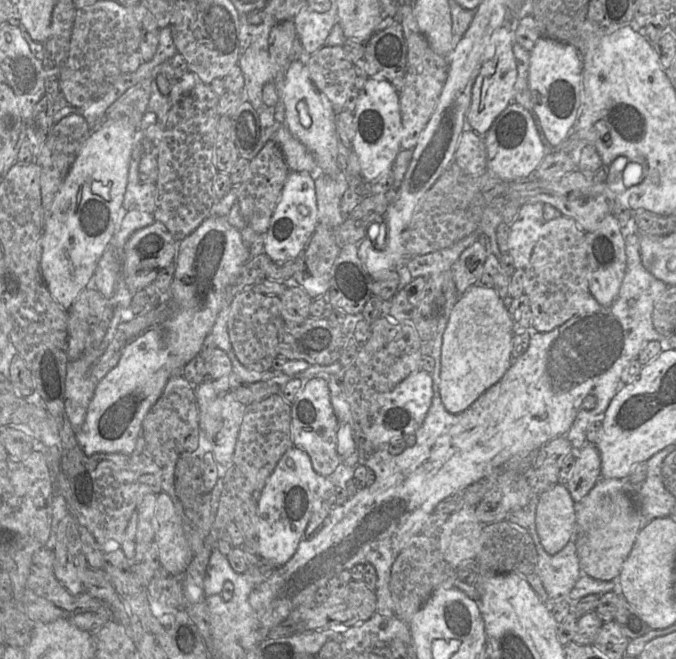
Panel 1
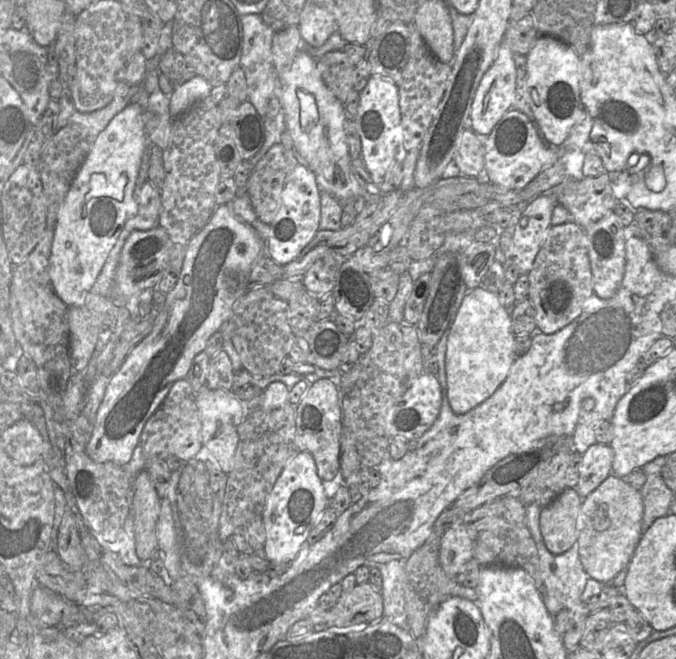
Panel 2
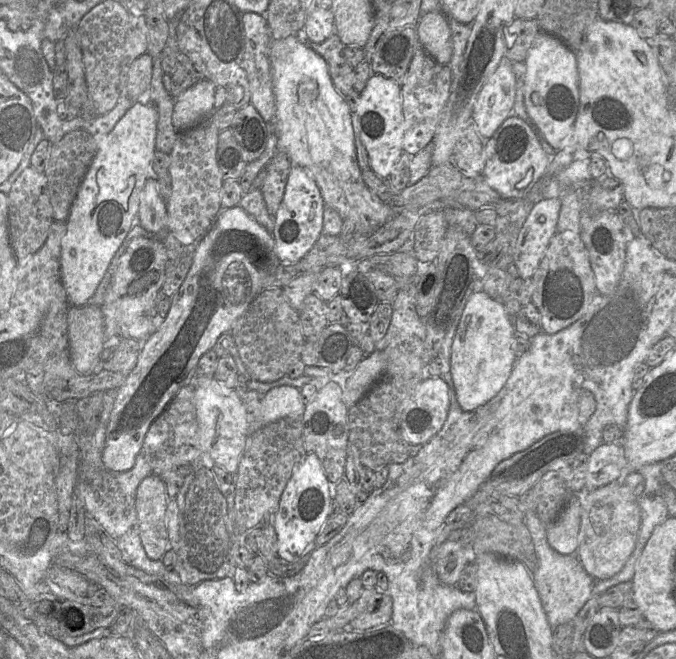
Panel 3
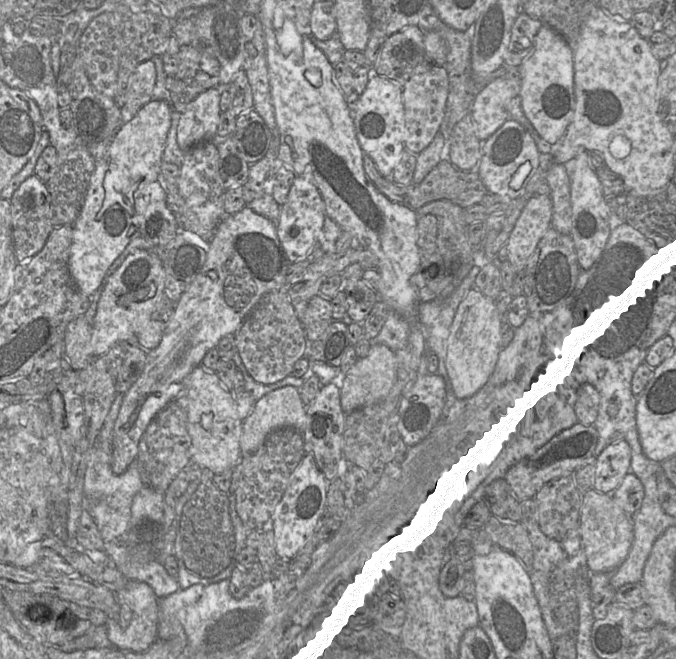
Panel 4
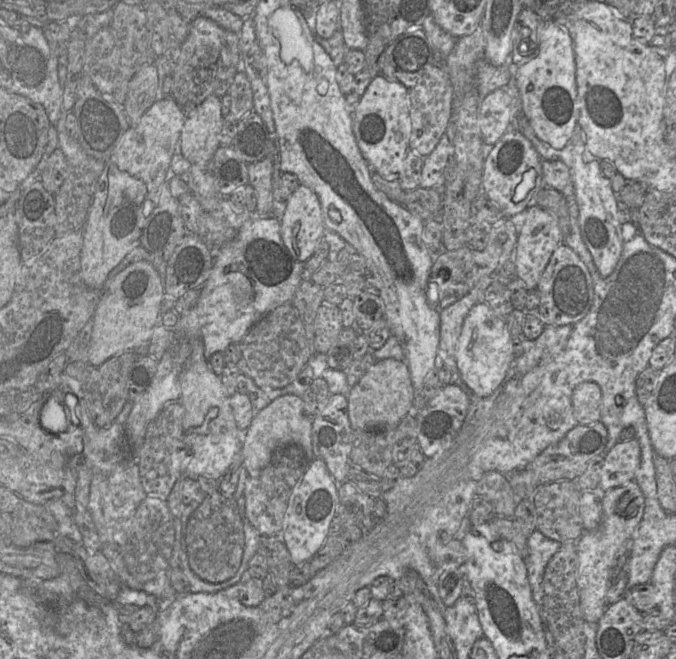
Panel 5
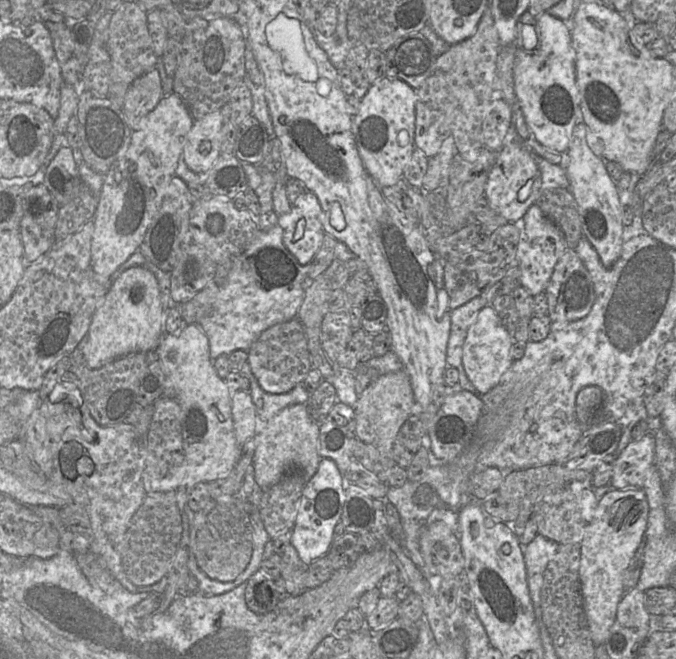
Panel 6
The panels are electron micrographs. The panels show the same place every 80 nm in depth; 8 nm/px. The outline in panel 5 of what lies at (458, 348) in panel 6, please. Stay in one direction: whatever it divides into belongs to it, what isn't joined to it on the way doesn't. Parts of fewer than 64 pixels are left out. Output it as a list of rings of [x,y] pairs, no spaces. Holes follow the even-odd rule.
[[[482,277],[464,297],[439,311],[440,337],[437,356],[450,370],[452,384],[458,378],[456,351],[464,319],[474,305],[485,302],[485,290],[493,280],[495,277]]]

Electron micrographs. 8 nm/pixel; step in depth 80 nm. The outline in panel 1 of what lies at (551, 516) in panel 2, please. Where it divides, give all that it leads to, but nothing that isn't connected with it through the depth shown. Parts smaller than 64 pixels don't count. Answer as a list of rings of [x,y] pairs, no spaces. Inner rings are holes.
[[[556,484],[538,498],[536,529],[545,551],[554,555],[561,551],[575,530],[576,503],[568,489]]]

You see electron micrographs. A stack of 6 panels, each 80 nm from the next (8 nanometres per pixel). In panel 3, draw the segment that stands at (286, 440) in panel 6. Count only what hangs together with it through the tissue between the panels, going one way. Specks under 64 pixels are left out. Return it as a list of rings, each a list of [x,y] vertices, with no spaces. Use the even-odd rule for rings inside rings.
[[[272,388],[263,395],[258,412],[250,414],[250,432],[284,417],[301,417],[304,408],[298,388]]]

